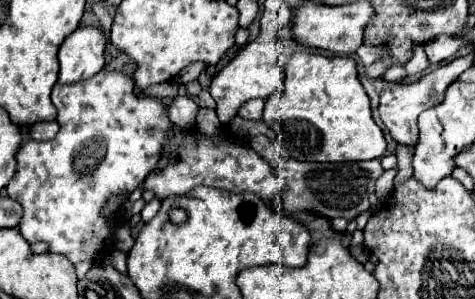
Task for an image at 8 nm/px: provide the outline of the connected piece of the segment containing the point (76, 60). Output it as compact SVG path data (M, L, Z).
M80 25L72 35L64 39L58 51L60 83L82 81L96 75L104 67L106 37L100 27Z

